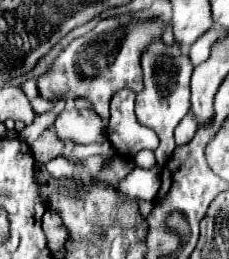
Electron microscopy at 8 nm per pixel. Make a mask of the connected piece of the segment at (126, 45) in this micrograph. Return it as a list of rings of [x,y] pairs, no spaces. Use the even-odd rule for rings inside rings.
[[[119,16],[101,20],[89,34],[73,40],[49,66],[49,70],[37,78],[39,94],[51,102],[67,98],[87,98],[95,112],[107,120],[109,118],[109,100],[115,92],[129,88],[141,92],[143,74],[141,74],[141,52],[151,40],[161,38],[161,22],[133,22],[131,16]]]

